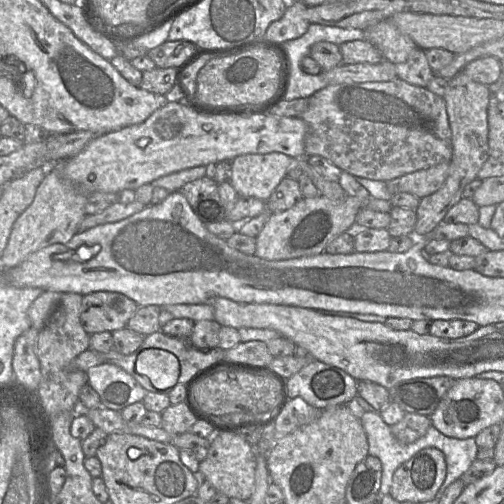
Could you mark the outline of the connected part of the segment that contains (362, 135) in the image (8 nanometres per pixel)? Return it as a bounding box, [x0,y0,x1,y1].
[301,78,452,182]

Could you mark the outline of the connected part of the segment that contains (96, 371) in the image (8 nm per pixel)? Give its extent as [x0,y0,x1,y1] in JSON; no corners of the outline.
[86,363,147,411]

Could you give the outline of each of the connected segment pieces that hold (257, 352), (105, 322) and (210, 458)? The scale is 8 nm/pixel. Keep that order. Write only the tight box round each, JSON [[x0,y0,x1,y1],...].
[[214,340,273,366],[80,292,138,335],[194,433,255,502]]

